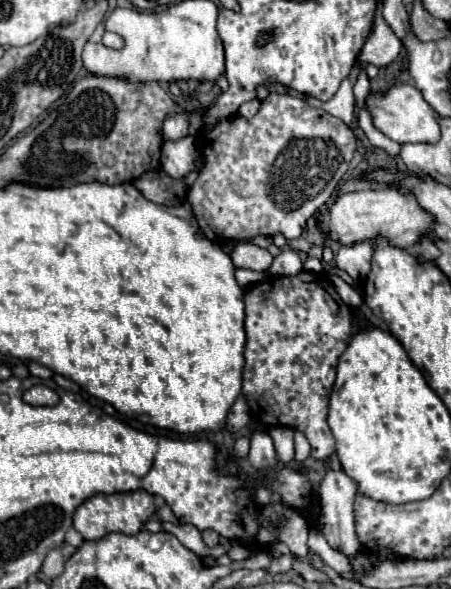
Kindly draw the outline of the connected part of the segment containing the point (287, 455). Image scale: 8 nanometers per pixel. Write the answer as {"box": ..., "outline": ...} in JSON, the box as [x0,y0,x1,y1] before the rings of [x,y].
{"box":[268,427,294,463],"outline":[[[274,427],[268,433],[274,441],[278,459],[282,463],[290,463],[294,459],[294,431],[290,427]]]}

